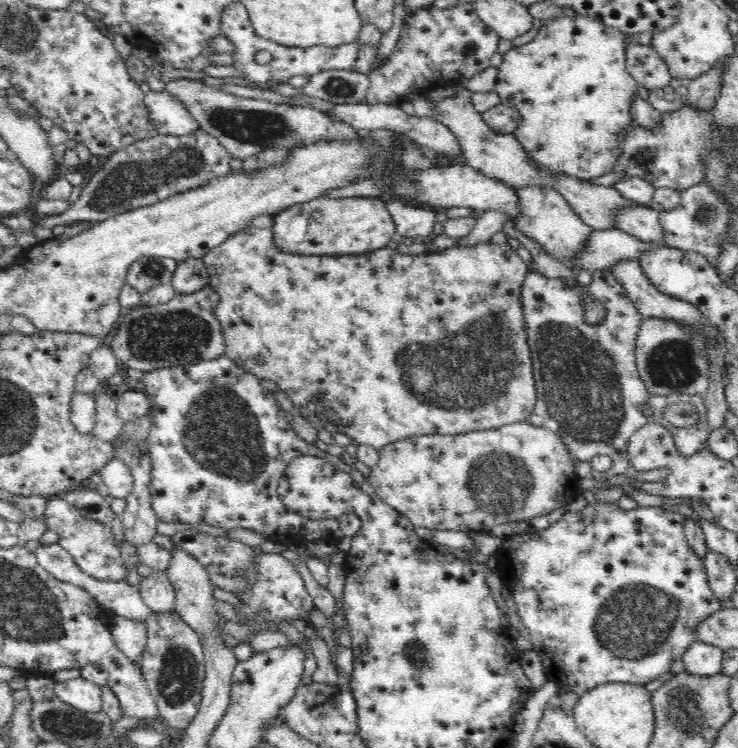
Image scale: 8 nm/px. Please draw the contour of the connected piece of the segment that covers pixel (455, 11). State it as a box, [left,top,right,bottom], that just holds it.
[367,2,501,105]

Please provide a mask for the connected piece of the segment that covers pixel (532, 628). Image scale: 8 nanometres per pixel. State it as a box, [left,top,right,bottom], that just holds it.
[495,503,720,697]

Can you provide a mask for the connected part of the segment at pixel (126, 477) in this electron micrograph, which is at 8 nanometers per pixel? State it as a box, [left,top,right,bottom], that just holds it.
[100,456,134,498]

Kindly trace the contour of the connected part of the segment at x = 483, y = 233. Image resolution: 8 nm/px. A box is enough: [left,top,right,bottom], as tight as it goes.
[455,210,508,248]

